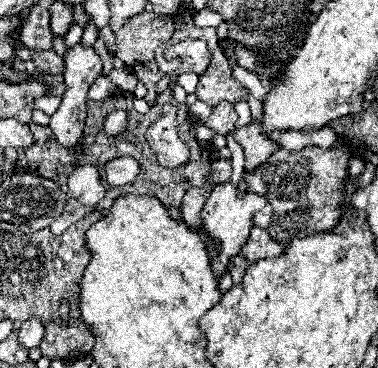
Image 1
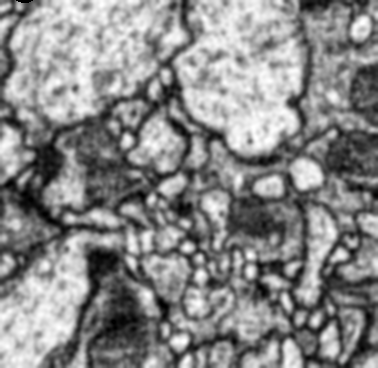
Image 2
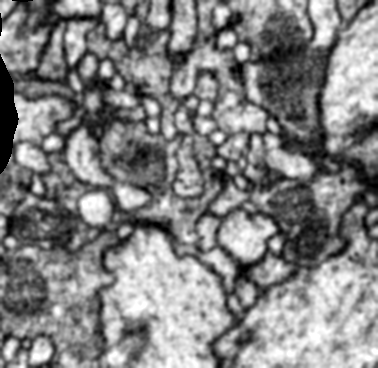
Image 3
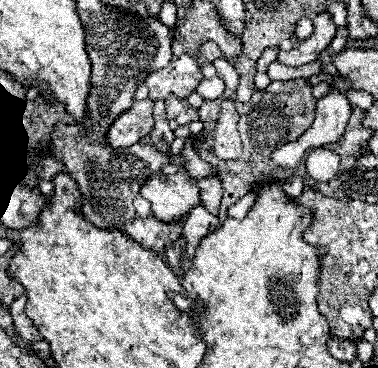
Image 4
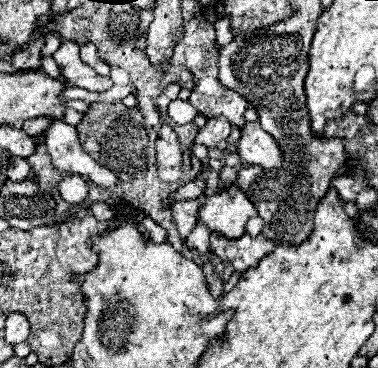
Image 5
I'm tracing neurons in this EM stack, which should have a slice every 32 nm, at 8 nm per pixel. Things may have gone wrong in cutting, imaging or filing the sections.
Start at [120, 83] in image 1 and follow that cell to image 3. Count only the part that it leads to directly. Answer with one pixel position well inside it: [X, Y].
[129, 100]

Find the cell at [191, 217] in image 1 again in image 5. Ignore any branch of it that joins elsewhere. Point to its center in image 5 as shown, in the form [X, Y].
[185, 214]

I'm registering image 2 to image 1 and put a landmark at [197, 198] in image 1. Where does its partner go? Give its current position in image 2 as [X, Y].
[194, 160]

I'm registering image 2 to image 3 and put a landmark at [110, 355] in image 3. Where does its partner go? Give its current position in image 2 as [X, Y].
[290, 27]

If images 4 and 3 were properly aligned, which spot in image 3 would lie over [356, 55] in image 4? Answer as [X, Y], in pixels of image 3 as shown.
[57, 99]

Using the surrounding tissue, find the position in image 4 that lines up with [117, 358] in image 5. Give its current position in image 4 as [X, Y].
[282, 334]

